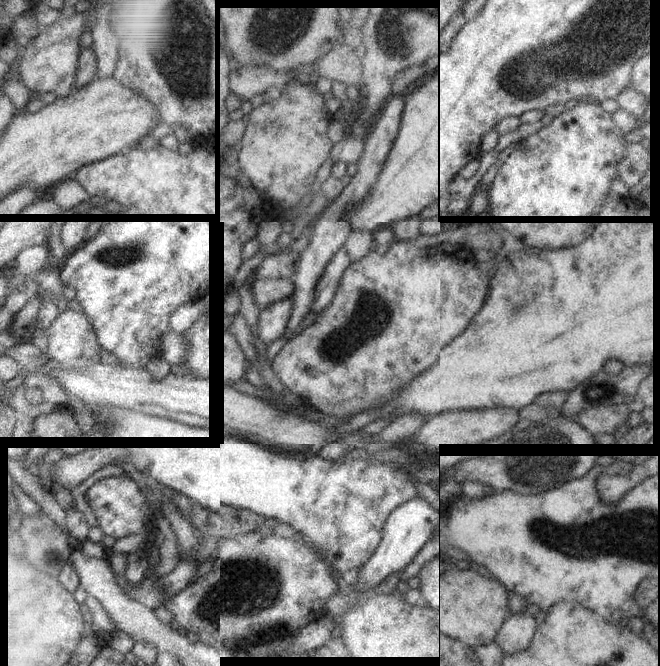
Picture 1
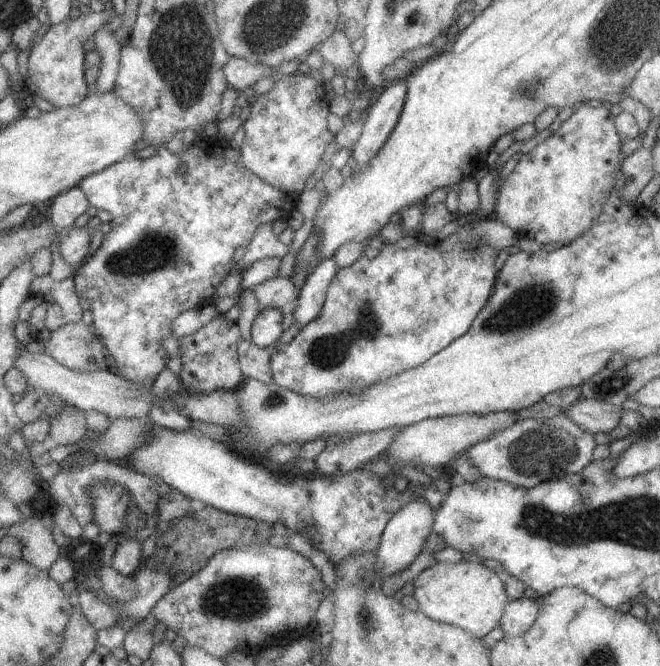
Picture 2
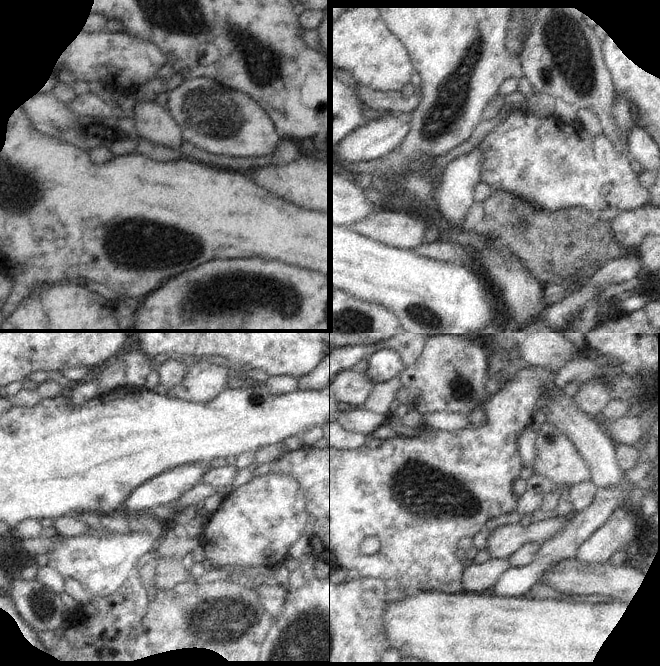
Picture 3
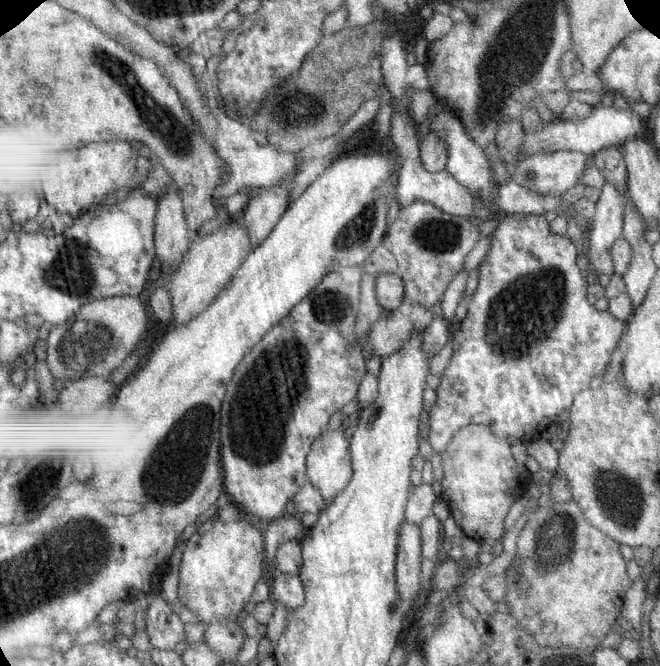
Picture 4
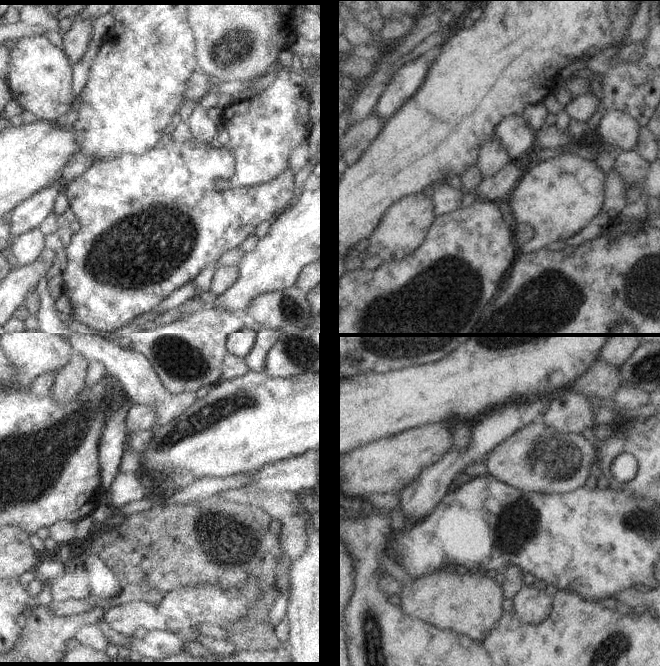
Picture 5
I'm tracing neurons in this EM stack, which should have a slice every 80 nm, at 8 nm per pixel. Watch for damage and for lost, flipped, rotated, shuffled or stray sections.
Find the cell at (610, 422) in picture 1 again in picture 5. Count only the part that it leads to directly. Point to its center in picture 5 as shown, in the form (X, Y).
(567, 412)

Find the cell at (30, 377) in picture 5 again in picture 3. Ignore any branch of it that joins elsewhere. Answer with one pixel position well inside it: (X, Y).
(554, 456)

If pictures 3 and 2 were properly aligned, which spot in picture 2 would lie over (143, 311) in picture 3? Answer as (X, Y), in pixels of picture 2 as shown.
(494, 249)

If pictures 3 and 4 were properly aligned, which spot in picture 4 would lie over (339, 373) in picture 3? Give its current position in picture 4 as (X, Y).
(376, 342)

